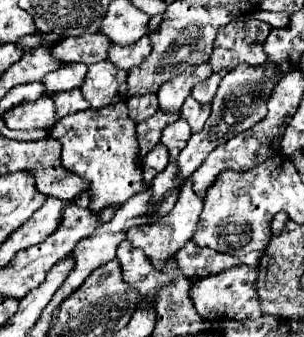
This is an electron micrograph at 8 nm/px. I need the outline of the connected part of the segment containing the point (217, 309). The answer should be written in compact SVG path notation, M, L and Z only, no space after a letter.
M233 266L233 270L225 270L225 274L215 274L213 278L203 278L195 286L191 286L191 298L205 320L255 320L263 312L259 308L259 300L255 294L255 280L257 280L257 270L251 266Z

